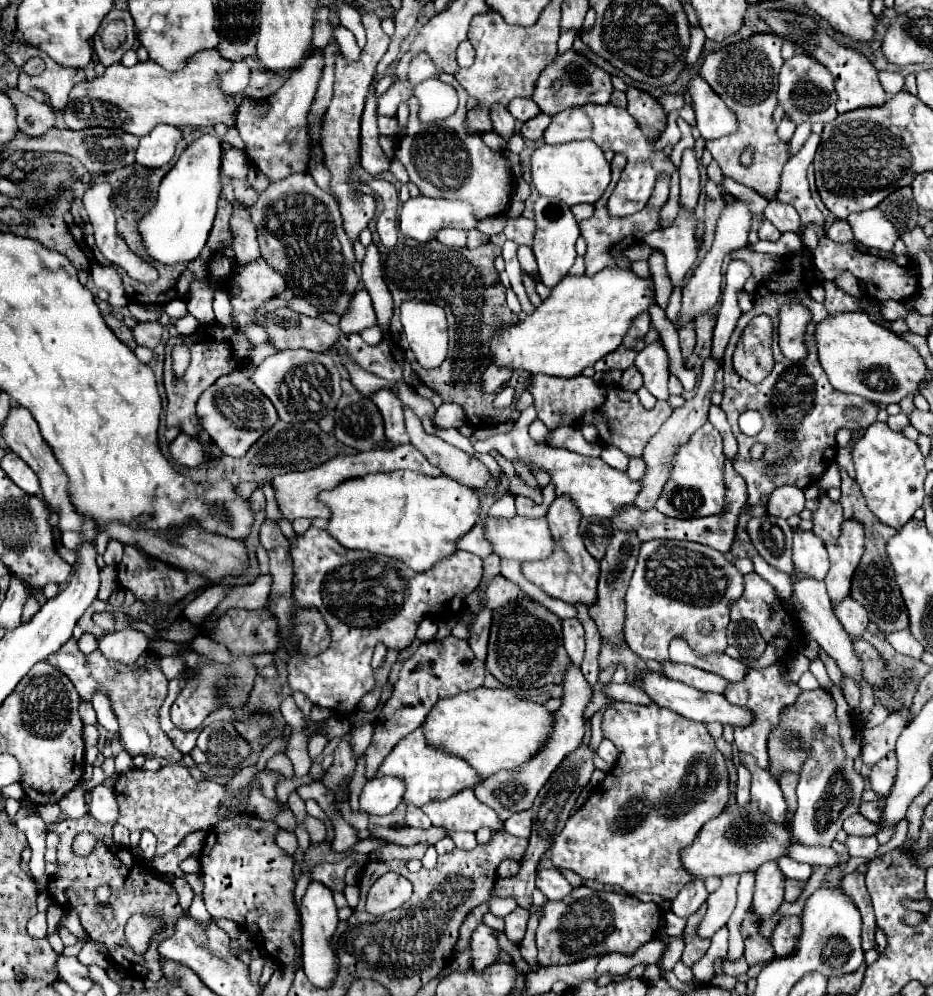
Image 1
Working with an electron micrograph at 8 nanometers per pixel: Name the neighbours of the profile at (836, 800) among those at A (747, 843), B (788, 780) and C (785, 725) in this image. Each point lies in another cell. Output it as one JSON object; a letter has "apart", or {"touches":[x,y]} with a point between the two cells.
{"A":{"touches":[788,833]},"B":{"touches":[796,798]},"C":{"touches":[812,744]}}

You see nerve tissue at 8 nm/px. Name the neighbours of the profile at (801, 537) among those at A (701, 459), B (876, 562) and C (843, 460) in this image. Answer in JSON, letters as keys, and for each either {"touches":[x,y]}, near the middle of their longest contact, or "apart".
{"A":"apart","B":"apart","C":"apart"}

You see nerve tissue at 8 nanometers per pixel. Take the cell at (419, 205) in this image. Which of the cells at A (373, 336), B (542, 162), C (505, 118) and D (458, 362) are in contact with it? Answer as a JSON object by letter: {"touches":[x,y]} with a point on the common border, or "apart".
{"A":"apart","B":"apart","C":"apart","D":{"touches":[416,240]}}

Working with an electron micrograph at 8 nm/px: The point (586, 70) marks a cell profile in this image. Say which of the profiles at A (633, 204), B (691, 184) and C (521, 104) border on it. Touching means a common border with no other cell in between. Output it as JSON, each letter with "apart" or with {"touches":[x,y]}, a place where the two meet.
{"A":{"touches":[581,105]},"B":"apart","C":{"touches":[536,103]}}

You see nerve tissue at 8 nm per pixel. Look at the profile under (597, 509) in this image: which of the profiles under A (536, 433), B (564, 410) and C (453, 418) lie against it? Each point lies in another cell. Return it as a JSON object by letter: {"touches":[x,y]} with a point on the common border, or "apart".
{"A":{"touches":[530,434]},"B":{"touches":[536,411]},"C":"apart"}

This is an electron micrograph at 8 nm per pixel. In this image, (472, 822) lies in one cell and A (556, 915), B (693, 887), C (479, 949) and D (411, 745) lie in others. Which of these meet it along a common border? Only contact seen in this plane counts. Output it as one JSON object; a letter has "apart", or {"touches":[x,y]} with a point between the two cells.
{"A":"apart","B":"apart","C":"apart","D":{"touches":[447,797]}}

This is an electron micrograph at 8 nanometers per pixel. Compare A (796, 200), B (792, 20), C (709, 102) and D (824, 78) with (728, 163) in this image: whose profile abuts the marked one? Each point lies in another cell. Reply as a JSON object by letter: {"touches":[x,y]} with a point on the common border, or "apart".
{"A":{"touches":[779,177]},"B":{"touches":[776,35]},"C":{"touches":[726,107]},"D":{"touches":[778,82]}}

